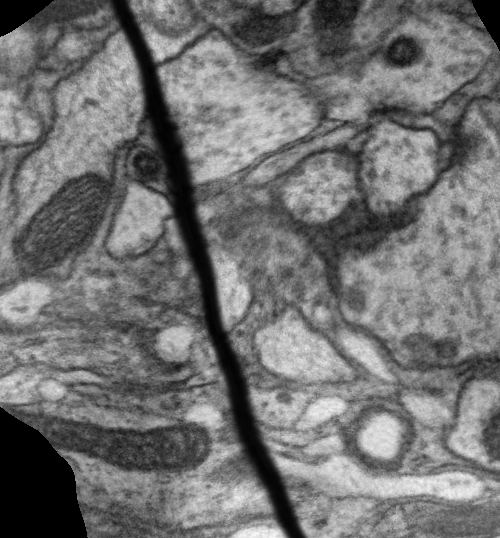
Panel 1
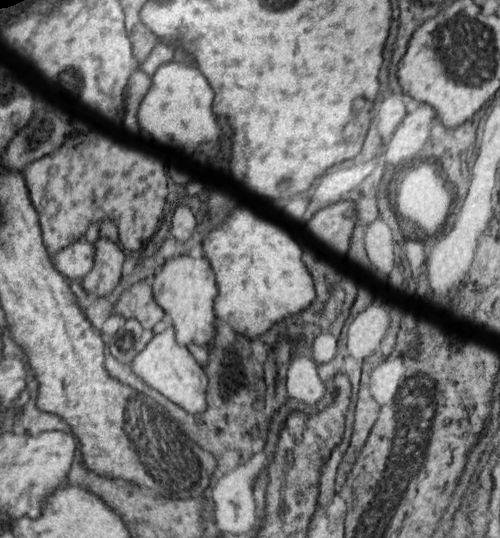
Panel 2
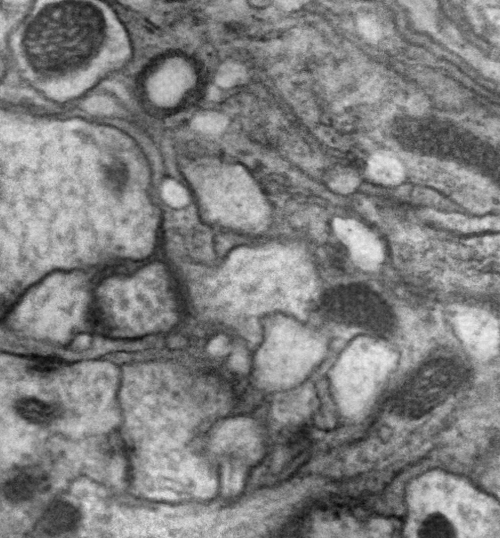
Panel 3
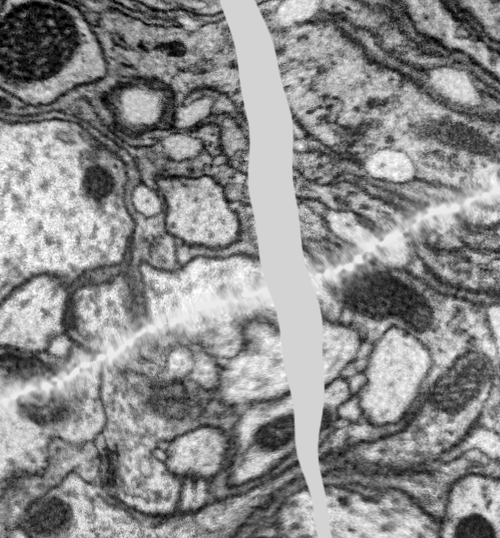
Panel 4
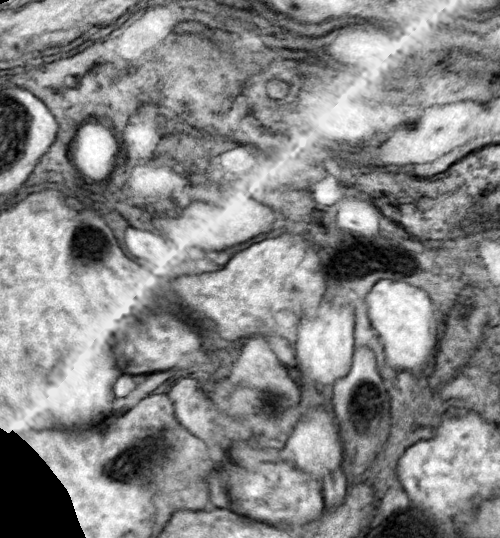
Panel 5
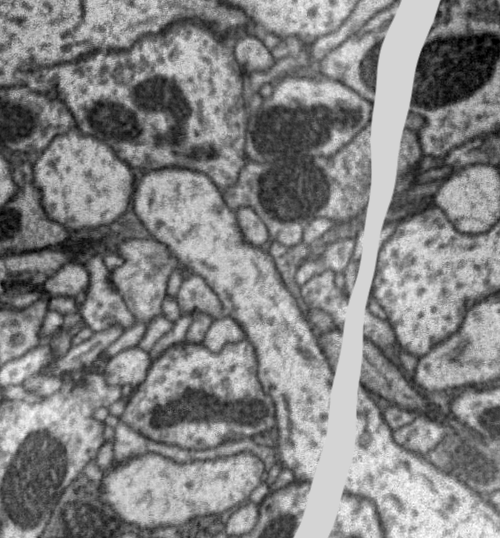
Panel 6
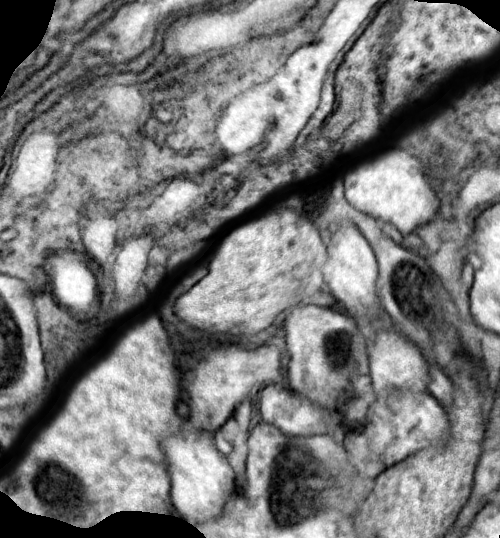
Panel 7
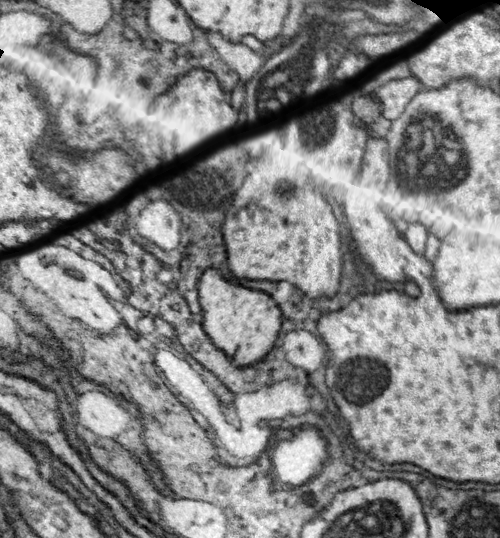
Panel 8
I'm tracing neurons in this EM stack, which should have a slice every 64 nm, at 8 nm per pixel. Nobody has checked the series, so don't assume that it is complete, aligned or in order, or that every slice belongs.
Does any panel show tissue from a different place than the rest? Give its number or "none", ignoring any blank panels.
6

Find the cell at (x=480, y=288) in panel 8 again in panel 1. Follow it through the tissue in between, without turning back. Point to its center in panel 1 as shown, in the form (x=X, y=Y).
(x=399, y=160)

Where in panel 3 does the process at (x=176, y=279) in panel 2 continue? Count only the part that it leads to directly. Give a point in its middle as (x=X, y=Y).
(x=290, y=353)

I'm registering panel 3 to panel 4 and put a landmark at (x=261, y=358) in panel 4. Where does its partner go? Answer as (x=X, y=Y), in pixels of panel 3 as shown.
(x=276, y=354)

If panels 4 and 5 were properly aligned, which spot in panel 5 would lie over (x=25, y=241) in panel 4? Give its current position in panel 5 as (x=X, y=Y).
(x=34, y=323)

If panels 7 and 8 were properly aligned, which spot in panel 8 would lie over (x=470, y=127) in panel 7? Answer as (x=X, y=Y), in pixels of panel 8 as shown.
(x=111, y=53)

